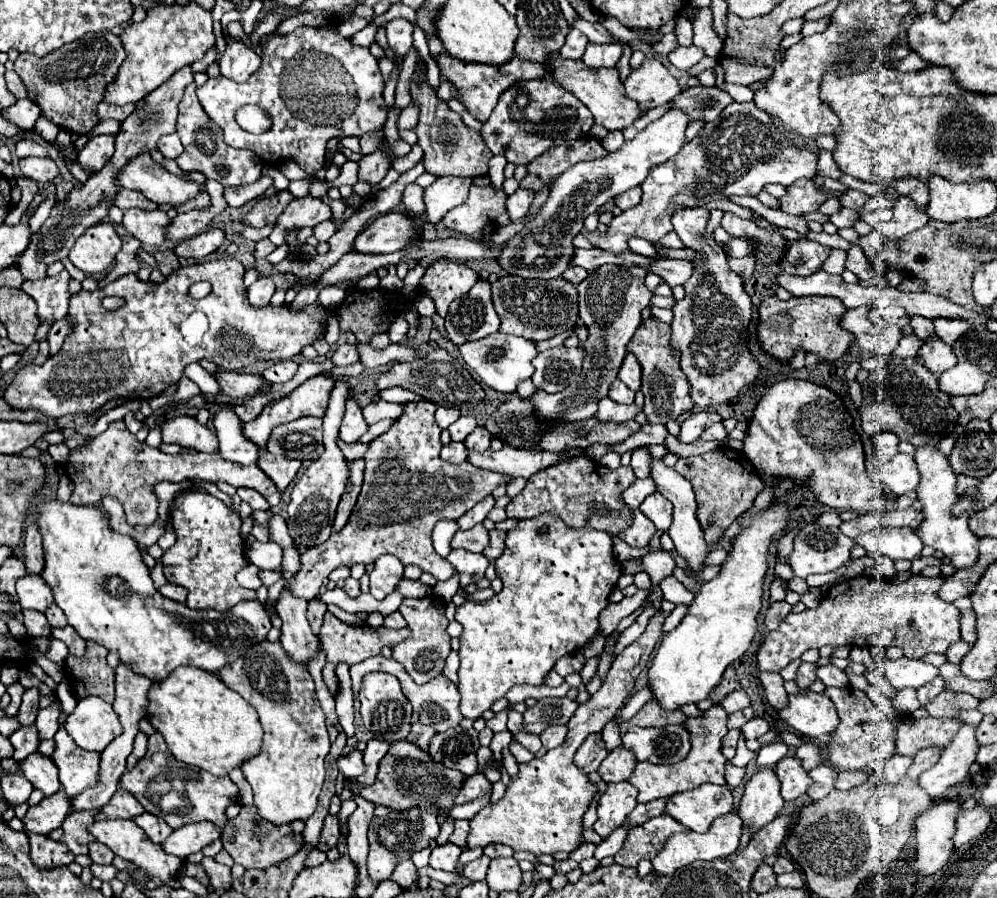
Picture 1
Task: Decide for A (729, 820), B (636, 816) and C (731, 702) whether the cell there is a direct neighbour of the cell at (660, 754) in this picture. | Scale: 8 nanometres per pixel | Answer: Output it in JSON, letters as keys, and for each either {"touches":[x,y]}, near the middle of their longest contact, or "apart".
{"A":"apart","B":"apart","C":"apart"}

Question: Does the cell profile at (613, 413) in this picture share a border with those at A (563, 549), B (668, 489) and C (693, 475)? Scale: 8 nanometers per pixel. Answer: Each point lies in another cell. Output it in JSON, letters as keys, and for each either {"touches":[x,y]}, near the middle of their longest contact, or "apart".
{"A":"apart","B":"apart","C":"apart"}

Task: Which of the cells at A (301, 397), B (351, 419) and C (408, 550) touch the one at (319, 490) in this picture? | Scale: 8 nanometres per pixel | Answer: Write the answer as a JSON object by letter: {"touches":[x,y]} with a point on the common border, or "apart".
{"A":{"touches":[328,399]},"B":{"touches":[342,417]},"C":{"touches":[317,544]}}

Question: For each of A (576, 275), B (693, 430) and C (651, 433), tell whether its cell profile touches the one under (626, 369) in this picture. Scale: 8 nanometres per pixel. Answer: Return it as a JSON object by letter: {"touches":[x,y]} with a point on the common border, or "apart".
{"A":"apart","B":"apart","C":"apart"}

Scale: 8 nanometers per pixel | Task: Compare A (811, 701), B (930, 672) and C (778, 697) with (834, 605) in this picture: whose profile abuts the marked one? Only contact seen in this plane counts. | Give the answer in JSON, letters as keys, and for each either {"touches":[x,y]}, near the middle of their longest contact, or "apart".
{"A":"apart","B":{"touches":[912,658]},"C":{"touches":[767,671]}}

